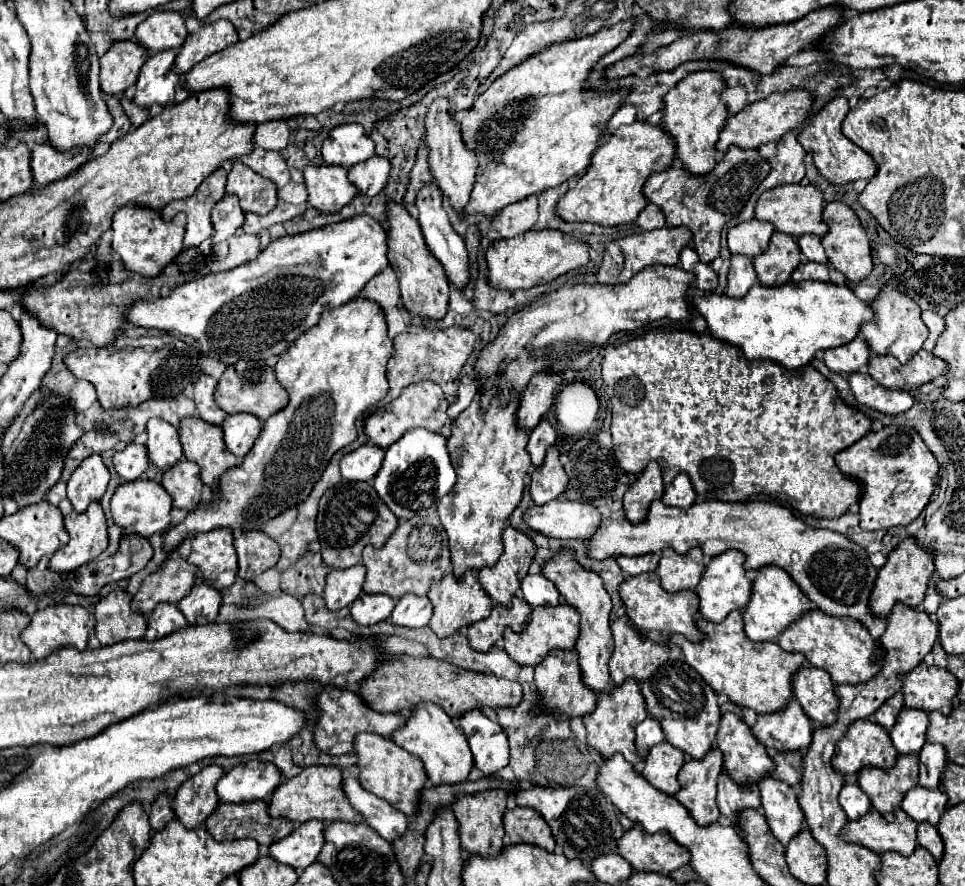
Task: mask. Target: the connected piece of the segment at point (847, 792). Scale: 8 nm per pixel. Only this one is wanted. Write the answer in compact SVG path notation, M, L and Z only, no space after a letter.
M854 783L854 785L844 785L840 791L840 805L844 809L844 813L848 815L850 821L860 819L864 813L870 811L870 799L868 795Z

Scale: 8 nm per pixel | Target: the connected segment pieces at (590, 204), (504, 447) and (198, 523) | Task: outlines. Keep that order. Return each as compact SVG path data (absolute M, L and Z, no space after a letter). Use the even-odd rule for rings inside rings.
M636 121L626 127L618 127L610 141L600 145L590 161L586 173L578 179L576 187L568 191L556 205L556 213L562 221L596 223L602 227L614 227L620 223L634 223L638 213L646 207L642 187L654 171L668 169L674 161L674 143L660 125L648 125Z
M476 395L472 405L452 423L448 455L456 471L456 485L440 501L438 515L448 533L452 575L456 575L456 579L464 577L468 571L496 565L502 555L502 531L508 517L522 501L524 477L532 463L526 451L528 433L518 431L516 409L518 397L512 397L512 403L506 409L494 401L490 409L482 413L480 395Z
M352 299L336 309L326 309L320 323L304 331L280 355L274 367L278 383L290 397L286 409L264 421L260 439L256 439L252 451L248 451L238 467L228 469L220 477L212 501L200 503L182 523L166 531L164 551L170 553L184 539L216 527L228 527L232 531L262 529L270 519L300 505L308 495L292 495L288 475L292 471L296 475L298 471L298 477L292 477L296 481L308 479L306 473L310 473L310 479L312 475L322 477L332 455L358 437L354 425L358 415L382 401L388 393L386 365L392 351L386 317L378 303ZM330 399L334 403L332 407Z

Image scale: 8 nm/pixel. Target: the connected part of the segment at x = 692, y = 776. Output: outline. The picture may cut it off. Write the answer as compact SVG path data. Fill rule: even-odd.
M712 749L704 759L686 761L678 773L680 791L674 797L700 827L720 819L720 809L716 807L716 779L720 771L722 755L718 749Z

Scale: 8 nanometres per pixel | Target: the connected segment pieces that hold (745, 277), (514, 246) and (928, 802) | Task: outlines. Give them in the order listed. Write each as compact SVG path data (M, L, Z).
M732 255L726 295L728 297L742 297L756 283L758 283L758 277L752 267L752 259L748 259L746 255Z
M552 229L526 231L512 239L498 239L486 251L488 283L494 289L506 289L506 291L530 289L536 285L550 283L556 277L586 265L590 259L588 249L590 249L588 243L572 235L566 235L562 231L552 231Z
M916 785L912 791L908 791L902 799L902 809L916 821L930 821L930 823L938 823L944 809L946 809L946 801L948 795L944 795L944 791L938 789L926 789Z

